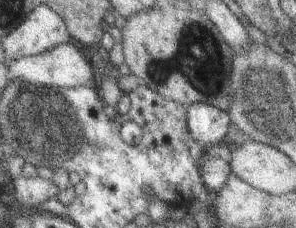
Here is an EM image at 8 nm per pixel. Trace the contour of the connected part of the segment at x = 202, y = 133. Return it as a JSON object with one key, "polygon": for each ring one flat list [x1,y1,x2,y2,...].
{"polygon":[[193,103,186,107,186,123,191,138,204,149,210,145,224,142,225,133,229,130,230,118,227,112,214,106,205,103]]}

